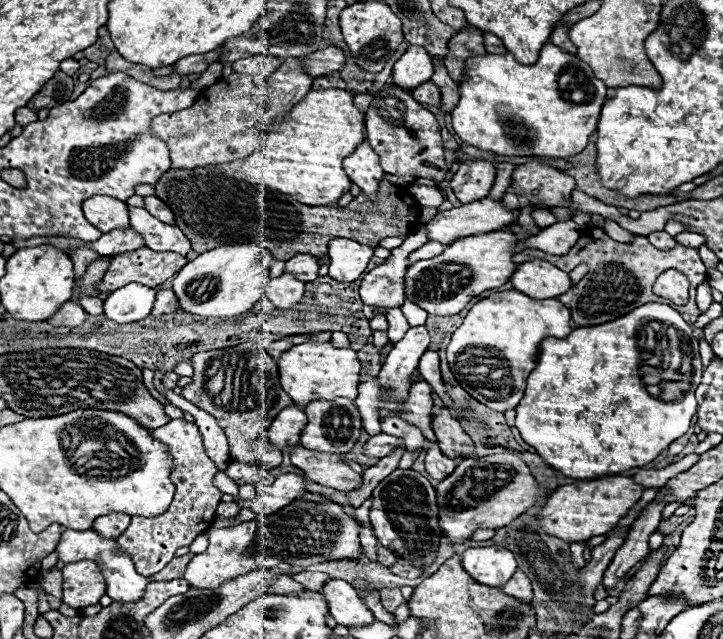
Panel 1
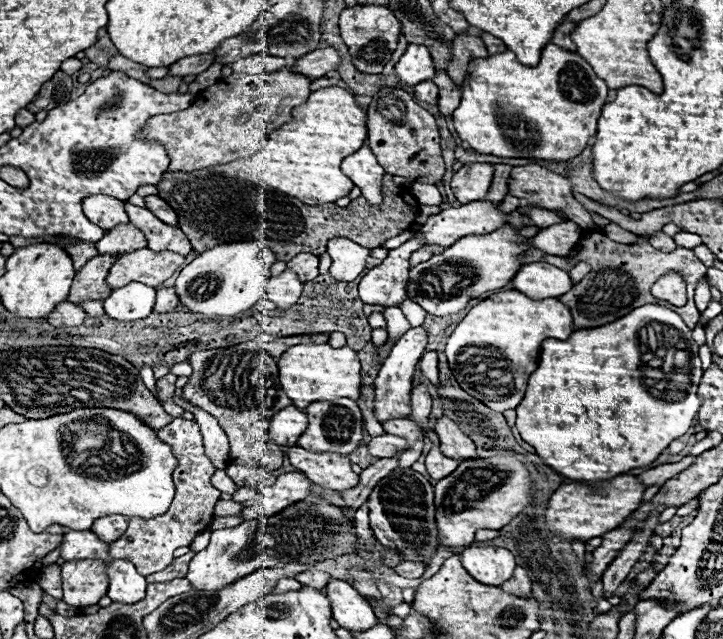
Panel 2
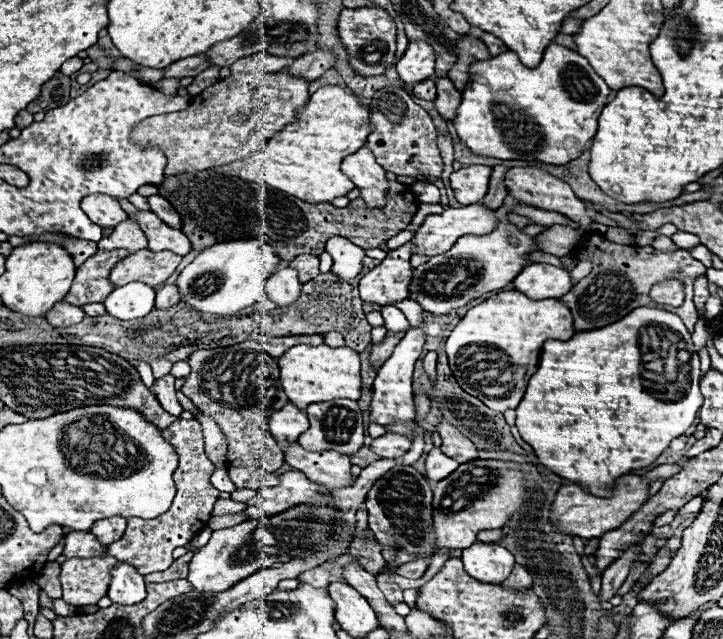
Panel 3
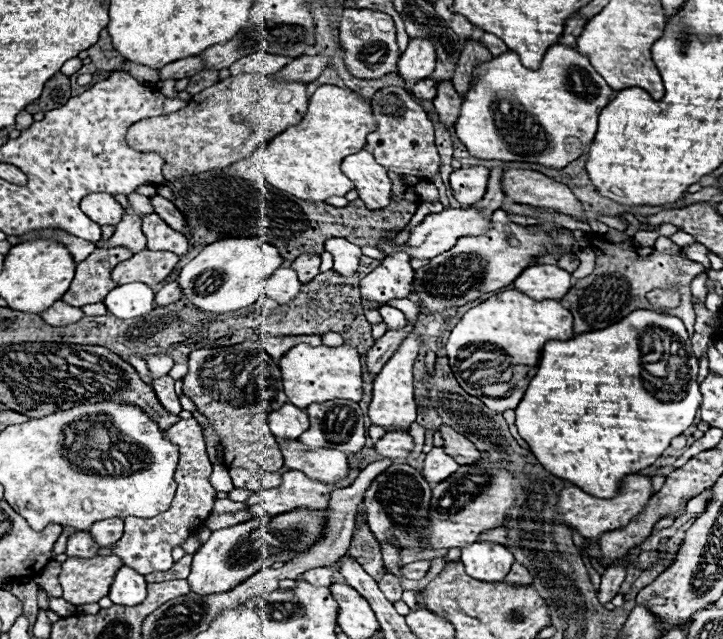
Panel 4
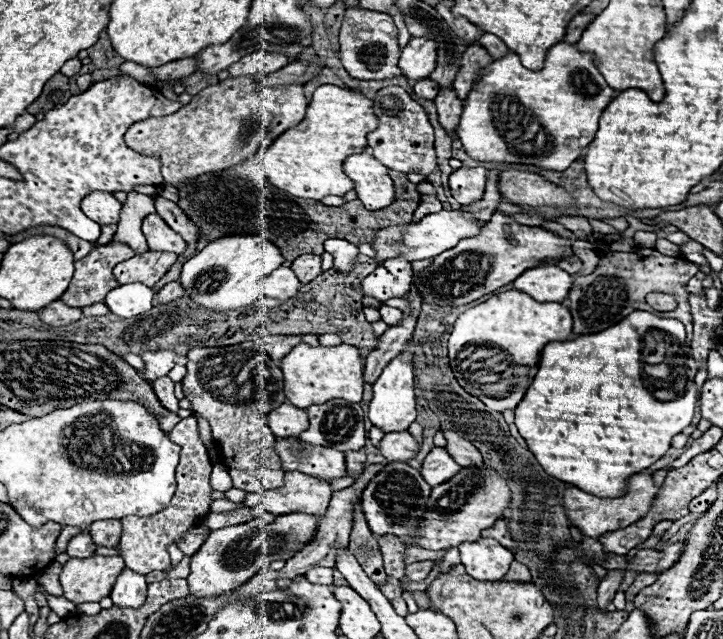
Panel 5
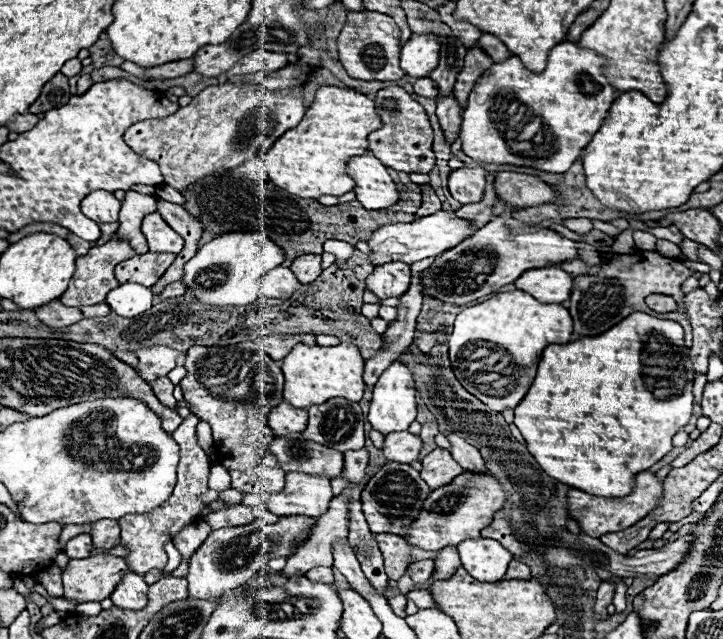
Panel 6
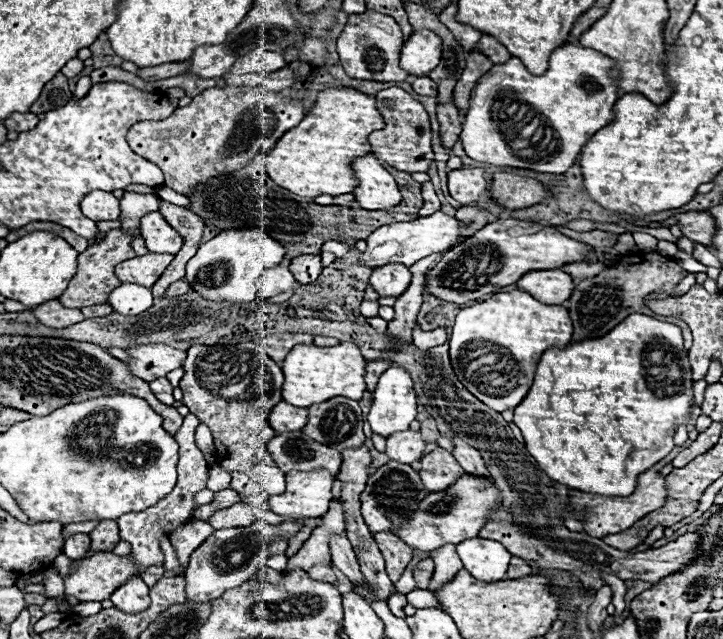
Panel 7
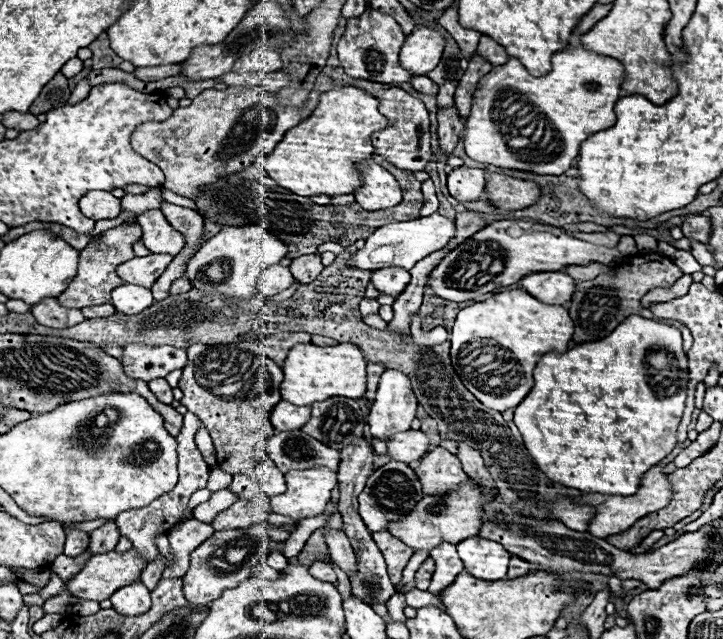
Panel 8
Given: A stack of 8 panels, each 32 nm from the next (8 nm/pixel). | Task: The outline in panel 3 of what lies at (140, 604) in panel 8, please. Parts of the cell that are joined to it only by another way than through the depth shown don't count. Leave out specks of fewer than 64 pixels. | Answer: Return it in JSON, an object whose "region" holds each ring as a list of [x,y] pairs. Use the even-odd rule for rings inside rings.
{"region":[[[118,562],[112,568],[112,580],[108,598],[114,604],[138,604],[146,598],[146,582],[144,576],[136,572],[134,566],[126,562]]]}

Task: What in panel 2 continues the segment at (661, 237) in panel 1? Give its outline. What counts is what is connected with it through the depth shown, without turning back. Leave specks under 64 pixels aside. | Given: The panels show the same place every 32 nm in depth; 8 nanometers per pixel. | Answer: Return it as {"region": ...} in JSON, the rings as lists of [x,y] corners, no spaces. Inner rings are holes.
{"region":[[[656,232],[654,236],[650,236],[650,244],[652,244],[654,248],[658,248],[658,250],[664,250],[664,252],[670,252],[672,248],[676,248],[672,236],[668,236],[668,234],[664,234],[664,232]]]}

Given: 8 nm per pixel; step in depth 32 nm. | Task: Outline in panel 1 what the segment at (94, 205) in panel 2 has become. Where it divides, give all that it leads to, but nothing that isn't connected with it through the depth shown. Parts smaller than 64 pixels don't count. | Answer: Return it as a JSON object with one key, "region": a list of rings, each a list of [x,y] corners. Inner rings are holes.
{"region":[[[94,196],[84,200],[82,210],[86,220],[104,234],[130,226],[128,206],[122,200],[114,200],[110,196]]]}

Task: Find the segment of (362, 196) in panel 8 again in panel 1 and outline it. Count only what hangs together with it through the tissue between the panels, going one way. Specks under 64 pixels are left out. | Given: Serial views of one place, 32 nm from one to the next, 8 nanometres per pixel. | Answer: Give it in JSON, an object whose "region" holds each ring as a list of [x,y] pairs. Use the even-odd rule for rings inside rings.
{"region":[[[362,142],[350,156],[346,156],[344,170],[346,170],[348,178],[354,184],[358,184],[362,188],[362,192],[366,196],[370,196],[370,200],[374,200],[374,196],[378,192],[378,184],[384,176],[384,170],[380,166],[378,154],[370,148],[370,144]]]}

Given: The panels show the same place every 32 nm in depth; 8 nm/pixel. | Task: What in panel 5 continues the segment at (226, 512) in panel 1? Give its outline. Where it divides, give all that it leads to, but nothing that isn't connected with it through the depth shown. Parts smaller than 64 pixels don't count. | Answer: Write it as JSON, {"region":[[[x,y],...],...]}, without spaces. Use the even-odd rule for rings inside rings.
{"region":[[[222,498],[222,500],[214,500],[214,502],[212,502],[210,512],[230,512],[230,510],[236,510],[236,508],[242,508],[242,506],[244,506],[244,504],[234,504],[234,502]]]}

